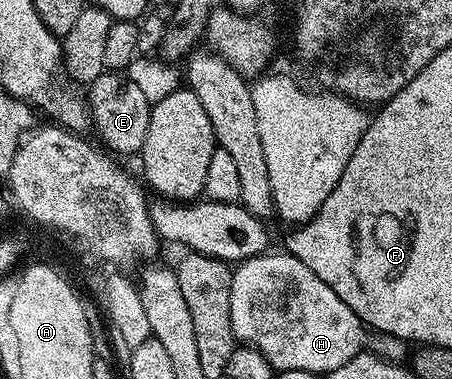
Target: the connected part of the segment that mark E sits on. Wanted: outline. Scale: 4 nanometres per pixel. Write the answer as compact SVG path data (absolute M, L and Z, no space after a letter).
M106 71L98 75L98 79L87 86L86 104L91 128L96 128L101 141L99 144L105 150L113 154L139 154L140 148L146 143L146 127L150 127L153 102L146 99L145 93L136 86L134 79L128 77L127 72Z

